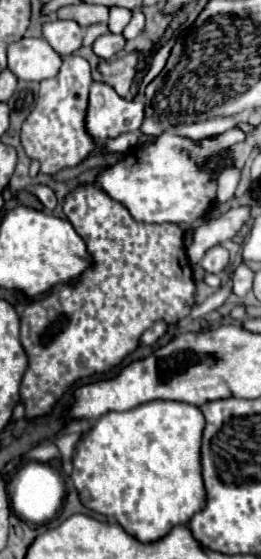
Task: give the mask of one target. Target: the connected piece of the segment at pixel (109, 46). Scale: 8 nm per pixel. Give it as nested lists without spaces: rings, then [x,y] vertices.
[[[106,33],[106,35],[100,35],[94,45],[92,45],[92,51],[102,57],[102,59],[112,59],[116,53],[120,53],[126,45],[126,39],[122,35],[114,35],[114,33]]]

